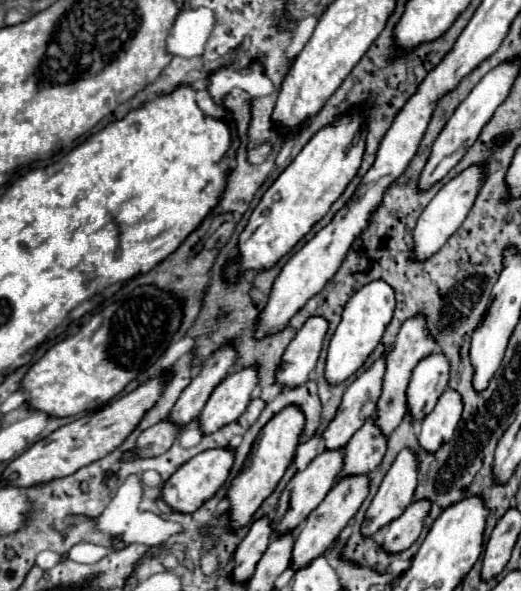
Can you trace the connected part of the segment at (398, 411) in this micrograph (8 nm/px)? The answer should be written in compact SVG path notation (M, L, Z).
M424 317L408 319L402 325L394 345L388 349L388 355L386 355L386 373L382 379L382 393L380 393L378 403L376 403L376 425L382 431L382 435L390 435L400 425L400 421L404 419L404 415L406 415L404 389L408 387L408 377L412 375L412 369L424 357L428 357L432 353L436 353L436 345L432 345L432 337L428 337L428 329L424 329Z

